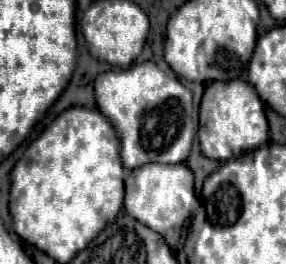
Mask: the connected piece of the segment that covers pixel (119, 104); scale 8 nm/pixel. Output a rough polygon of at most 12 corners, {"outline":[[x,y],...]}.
{"outline":[[153,61],[95,79],[97,109],[115,123],[127,169],[185,163],[195,137],[183,119],[167,149],[143,145],[143,115],[191,91]]}

